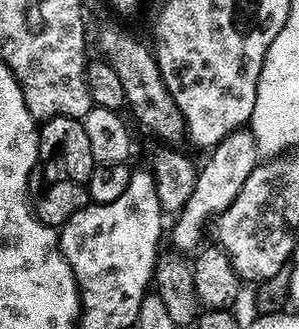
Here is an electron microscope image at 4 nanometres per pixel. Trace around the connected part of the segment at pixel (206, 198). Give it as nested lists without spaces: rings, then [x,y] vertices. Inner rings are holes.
[[[239,130],[228,134],[214,148],[209,149],[206,165],[203,163],[198,170],[196,186],[192,189],[192,198],[182,211],[177,213],[174,229],[169,229],[168,240],[171,240],[173,247],[183,254],[190,254],[203,243],[202,231],[207,231],[208,225],[214,217],[219,216],[240,194],[240,186],[248,182],[248,174],[260,162],[258,151],[256,150],[256,138],[248,130]],[[191,251],[191,252],[190,252]]]

